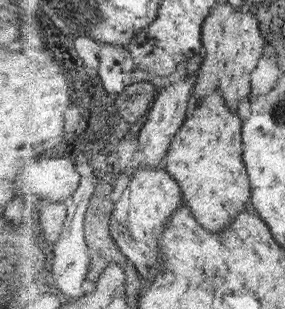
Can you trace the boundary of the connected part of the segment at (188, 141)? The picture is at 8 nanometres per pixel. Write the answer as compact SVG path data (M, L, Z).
M222 90L193 106L182 130L176 134L164 167L180 182L183 201L192 203L200 223L222 231L228 227L252 197L251 175L244 159L242 117L228 106Z

